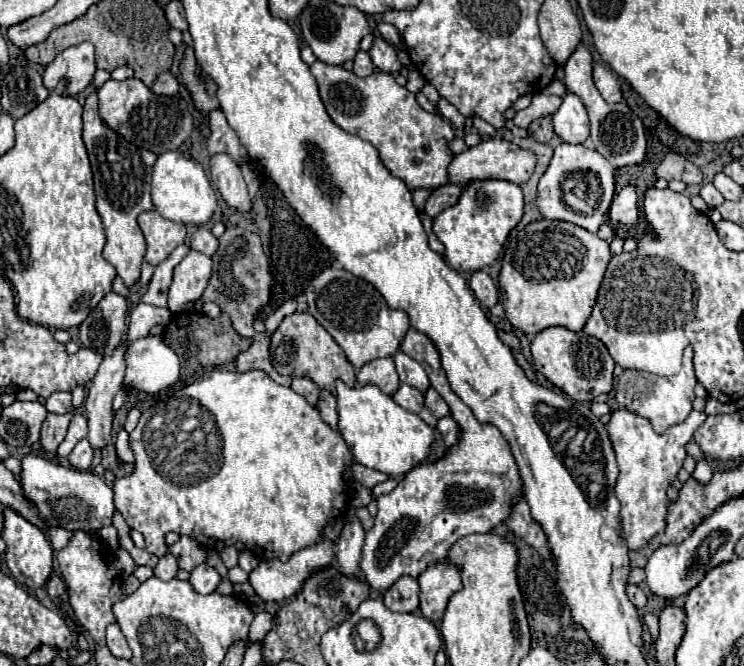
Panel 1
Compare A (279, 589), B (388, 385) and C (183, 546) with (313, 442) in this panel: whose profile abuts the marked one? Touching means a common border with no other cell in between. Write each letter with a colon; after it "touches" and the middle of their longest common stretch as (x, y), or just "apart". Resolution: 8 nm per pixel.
A: touches (291, 555)
B: apart
C: touches (196, 540)

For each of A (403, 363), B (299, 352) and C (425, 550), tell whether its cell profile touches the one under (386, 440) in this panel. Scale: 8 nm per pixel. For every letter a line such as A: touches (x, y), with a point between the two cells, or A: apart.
A: apart
B: touches (343, 382)
C: touches (412, 469)

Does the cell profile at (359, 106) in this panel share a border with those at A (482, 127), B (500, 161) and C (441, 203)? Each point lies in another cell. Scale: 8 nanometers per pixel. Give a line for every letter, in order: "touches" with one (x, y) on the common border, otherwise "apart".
A: apart
B: touches (447, 167)
C: touches (439, 185)

